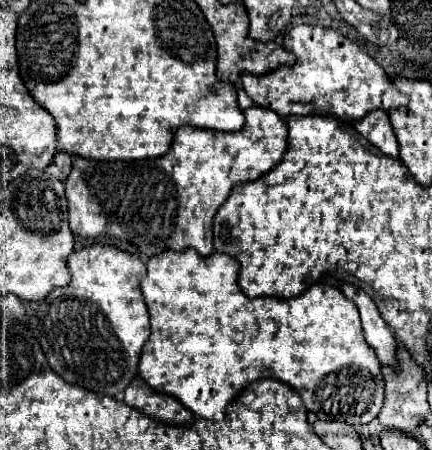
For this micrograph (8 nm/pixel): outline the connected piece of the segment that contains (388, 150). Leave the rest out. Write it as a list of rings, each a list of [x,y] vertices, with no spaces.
[[[374,110],[374,112],[366,114],[354,126],[380,152],[384,152],[386,156],[392,156],[392,158],[398,156],[398,142],[396,142],[396,136],[394,136],[394,130],[390,126],[390,120],[388,120],[386,112],[376,112]]]

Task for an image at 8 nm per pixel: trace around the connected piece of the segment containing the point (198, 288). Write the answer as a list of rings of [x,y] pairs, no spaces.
[[[166,250],[158,256],[152,256],[146,264],[148,274],[146,278],[142,278],[140,286],[142,286],[142,294],[150,312],[150,324],[152,324],[152,334],[146,340],[142,354],[140,354],[140,364],[138,364],[138,372],[142,376],[142,380],[154,390],[154,392],[162,392],[162,394],[170,394],[176,400],[180,400],[182,404],[186,404],[186,408],[190,408],[198,418],[206,418],[206,420],[214,420],[220,422],[226,416],[226,408],[228,404],[254,380],[260,378],[274,378],[280,382],[286,382],[288,386],[296,388],[296,392],[302,396],[304,404],[308,410],[312,410],[320,420],[342,420],[346,424],[358,426],[358,424],[368,424],[370,420],[374,420],[384,404],[384,378],[382,378],[382,370],[380,370],[380,362],[374,354],[374,350],[368,346],[368,342],[364,340],[364,332],[360,328],[360,316],[358,310],[354,306],[352,300],[348,300],[346,296],[342,296],[342,292],[334,286],[328,284],[312,284],[306,292],[302,292],[302,296],[294,296],[290,300],[280,300],[280,298],[248,298],[242,294],[240,286],[238,286],[238,270],[240,264],[228,256],[228,254],[220,254],[214,252],[212,256],[200,256],[198,252],[186,250],[186,252],[174,252],[174,250]]]

